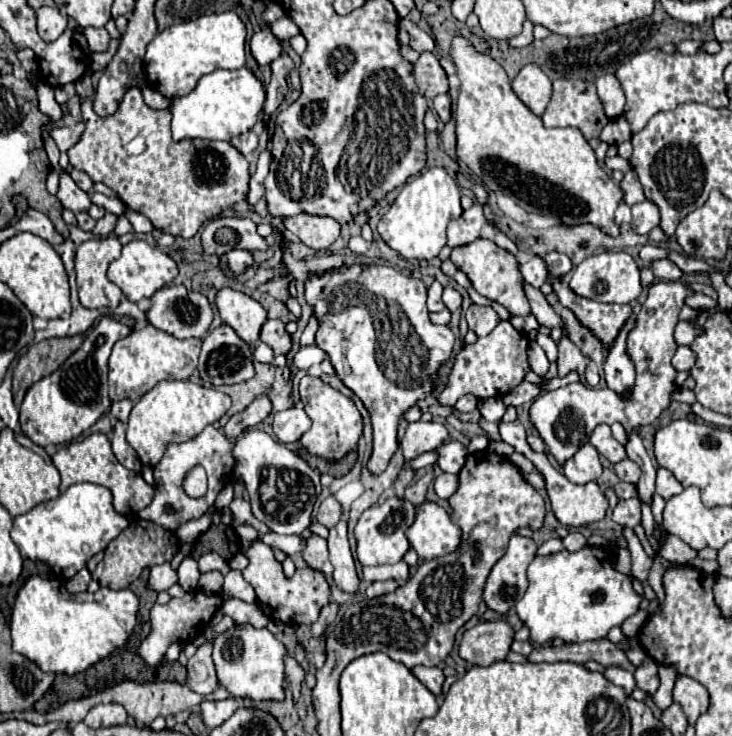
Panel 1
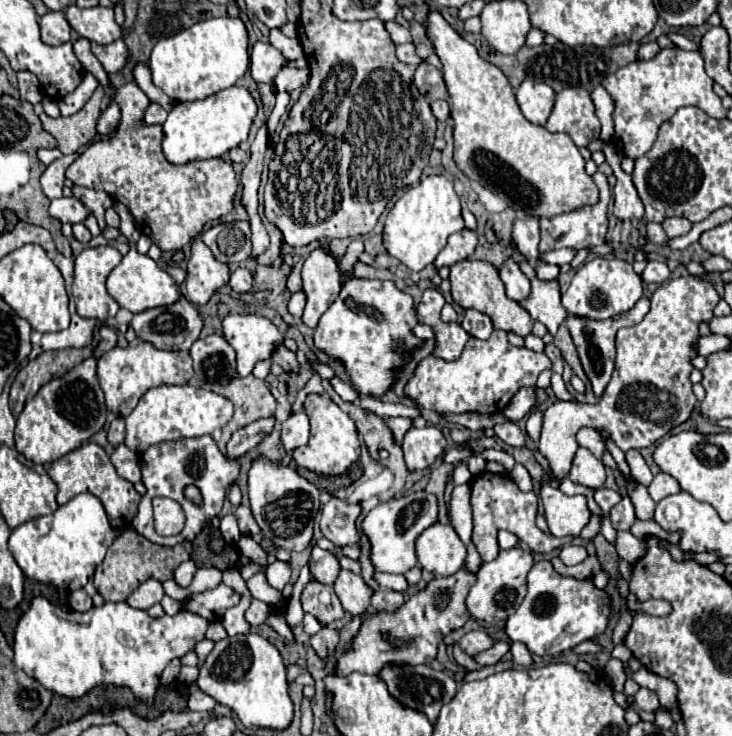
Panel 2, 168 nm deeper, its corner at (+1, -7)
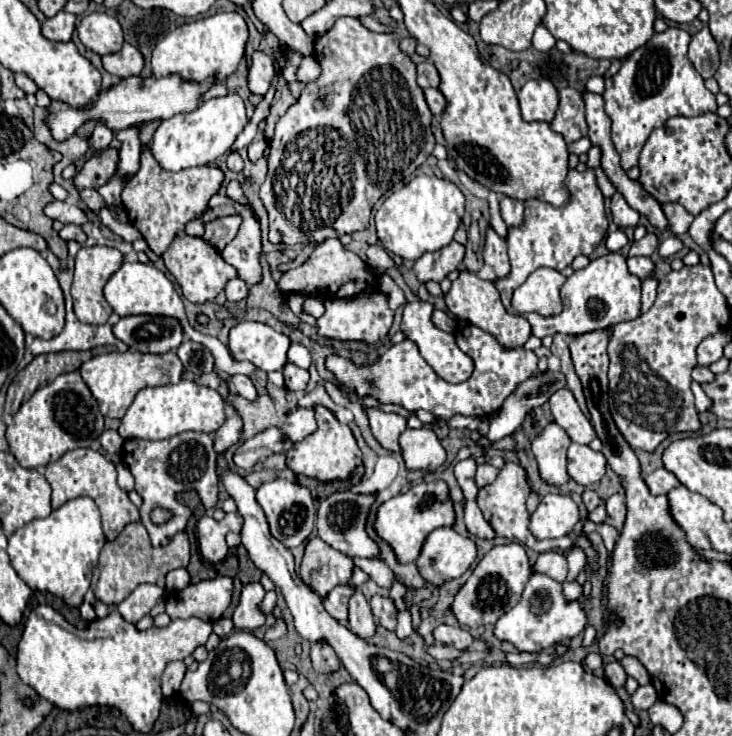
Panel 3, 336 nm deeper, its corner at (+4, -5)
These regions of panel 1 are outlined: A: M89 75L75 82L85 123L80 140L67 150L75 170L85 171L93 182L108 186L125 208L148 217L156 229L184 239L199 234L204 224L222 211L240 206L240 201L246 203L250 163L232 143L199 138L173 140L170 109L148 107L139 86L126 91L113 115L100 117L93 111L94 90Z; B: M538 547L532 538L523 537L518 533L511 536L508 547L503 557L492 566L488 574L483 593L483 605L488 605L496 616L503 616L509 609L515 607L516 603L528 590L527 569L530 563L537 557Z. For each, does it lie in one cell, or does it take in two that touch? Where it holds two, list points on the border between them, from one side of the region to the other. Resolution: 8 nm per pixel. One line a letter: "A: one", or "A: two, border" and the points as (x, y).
A: one
B: one

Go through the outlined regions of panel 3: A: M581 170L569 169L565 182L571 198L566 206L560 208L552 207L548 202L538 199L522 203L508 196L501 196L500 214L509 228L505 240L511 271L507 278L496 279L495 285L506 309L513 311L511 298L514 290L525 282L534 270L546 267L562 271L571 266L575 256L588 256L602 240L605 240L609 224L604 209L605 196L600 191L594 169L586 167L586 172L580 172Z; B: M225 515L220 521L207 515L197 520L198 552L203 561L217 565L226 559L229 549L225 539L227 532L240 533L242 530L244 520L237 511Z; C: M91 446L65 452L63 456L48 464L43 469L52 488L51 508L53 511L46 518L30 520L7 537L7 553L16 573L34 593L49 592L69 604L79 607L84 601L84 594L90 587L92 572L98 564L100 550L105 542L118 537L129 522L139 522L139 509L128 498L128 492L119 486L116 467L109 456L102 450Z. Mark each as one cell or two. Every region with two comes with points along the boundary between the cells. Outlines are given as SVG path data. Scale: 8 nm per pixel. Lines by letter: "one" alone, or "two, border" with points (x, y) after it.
A: two, border (523, 203), (523, 223), (518, 228), (509, 229)
B: one
C: two, border (53, 510), (68, 499), (79, 496), (89, 497), (98, 509), (103, 535), (107, 540)

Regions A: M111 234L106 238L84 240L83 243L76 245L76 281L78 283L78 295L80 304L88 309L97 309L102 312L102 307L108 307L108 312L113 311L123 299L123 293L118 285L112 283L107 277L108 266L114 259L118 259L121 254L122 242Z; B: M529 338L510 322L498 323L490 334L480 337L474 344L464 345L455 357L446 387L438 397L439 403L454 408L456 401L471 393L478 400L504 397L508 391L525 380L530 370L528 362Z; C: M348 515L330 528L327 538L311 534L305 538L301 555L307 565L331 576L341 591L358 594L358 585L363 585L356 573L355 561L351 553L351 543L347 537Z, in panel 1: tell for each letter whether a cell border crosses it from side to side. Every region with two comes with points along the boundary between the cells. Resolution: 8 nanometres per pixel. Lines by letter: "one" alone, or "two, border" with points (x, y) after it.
A: one
B: one
C: two, border (327, 538), (326, 545), (328, 560), (332, 566), (332, 576)

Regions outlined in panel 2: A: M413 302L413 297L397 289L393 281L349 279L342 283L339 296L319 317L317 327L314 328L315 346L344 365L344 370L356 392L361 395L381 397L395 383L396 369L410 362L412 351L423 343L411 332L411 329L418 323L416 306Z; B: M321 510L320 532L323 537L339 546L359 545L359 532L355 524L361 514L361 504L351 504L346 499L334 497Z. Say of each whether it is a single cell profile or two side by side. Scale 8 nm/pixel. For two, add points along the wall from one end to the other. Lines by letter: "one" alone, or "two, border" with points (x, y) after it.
A: one
B: one

